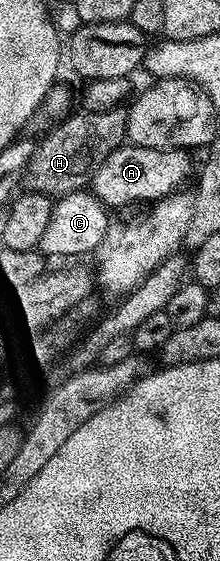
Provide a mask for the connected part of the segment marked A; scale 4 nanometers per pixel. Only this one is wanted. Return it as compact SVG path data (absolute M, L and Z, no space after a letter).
M123 143L108 155L106 161L94 173L92 192L107 207L130 205L133 201L146 201L145 203L161 201L181 186L178 184L185 179L186 172L190 169L190 161L186 158L189 156L183 150L167 148L166 153L162 152L161 148L149 149Z

